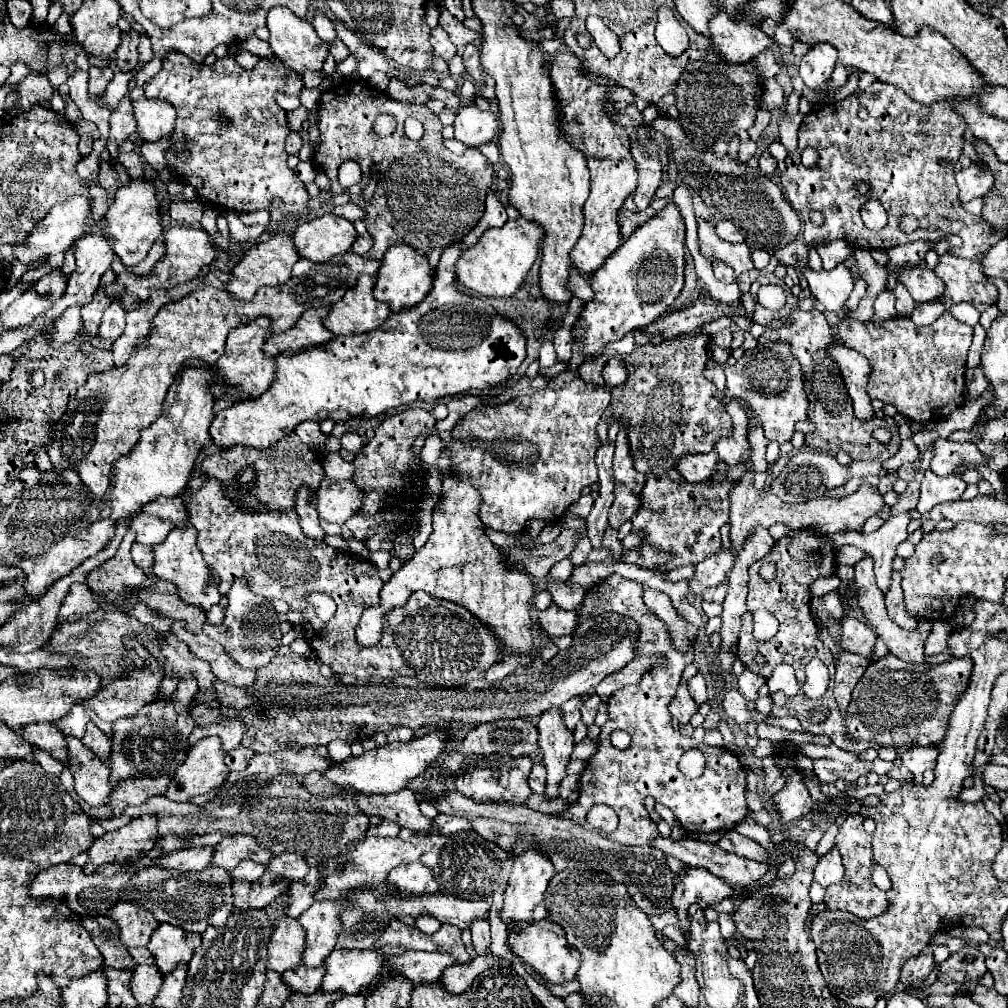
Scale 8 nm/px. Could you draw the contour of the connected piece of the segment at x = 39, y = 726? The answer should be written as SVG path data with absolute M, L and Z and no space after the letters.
M37 722L27 724L21 730L23 738L37 748L45 748L53 758L67 764L69 762L69 748L65 748L65 734L57 728L55 722Z

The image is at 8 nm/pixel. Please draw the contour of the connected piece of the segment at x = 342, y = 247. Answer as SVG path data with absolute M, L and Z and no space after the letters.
M325 214L301 222L299 228L293 232L293 242L297 244L299 256L319 264L337 254L349 252L355 240L357 230L353 222L335 214Z

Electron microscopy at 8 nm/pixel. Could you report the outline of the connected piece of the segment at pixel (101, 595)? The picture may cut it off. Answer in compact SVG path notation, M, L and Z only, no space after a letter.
M129 530L117 554L109 558L103 566L95 568L85 582L99 602L109 604L111 608L119 606L123 612L129 612L135 606L133 596L129 596L129 592L133 592L133 588L141 588L147 580L145 572L131 558L133 542L135 536Z

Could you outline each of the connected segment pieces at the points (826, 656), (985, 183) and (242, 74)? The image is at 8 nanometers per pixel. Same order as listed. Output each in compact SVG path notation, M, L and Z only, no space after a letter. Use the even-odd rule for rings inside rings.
M803 528L801 532L797 532L797 534L789 534L789 536L783 536L781 540L777 540L775 542L775 546L773 546L773 550L763 558L763 560L759 560L759 562L755 562L751 568L749 568L749 608L767 608L771 614L775 614L775 618L779 618L779 632L775 634L775 638L771 638L771 640L767 640L767 642L763 642L763 644L759 644L759 642L755 642L753 640L753 636L751 634L743 634L743 628L741 628L741 634L739 634L739 644L737 644L737 658L745 664L745 668L749 668L751 672L755 672L755 674L759 674L759 676L763 676L765 680L771 676L771 672L775 670L775 666L777 664L791 664L797 672L801 672L807 664L809 664L809 660L813 660L813 658L819 658L819 660L823 660L825 664L827 664L827 668L830 674L830 683L833 683L833 676L835 676L835 666L833 656L831 656L831 652L825 648L825 644L821 642L821 638L819 638L819 628L817 628L817 624L815 624L815 620L813 620L813 614L811 614L811 608L809 608L809 600L811 600L811 594L809 594L809 586L817 580L817 578L829 578L829 576L833 576L835 572L837 572L837 550L833 548L833 544L829 542L829 538L827 536L821 536L821 534L817 534L817 532L813 532L813 530L809 530L809 528ZM763 564L775 564L775 568L777 568L777 576L773 578L773 580L763 580L761 576L759 576L759 568L763 566ZM749 652L751 654L755 654L755 652L761 652L765 658L767 658L767 664L765 666L757 666L757 664L753 664L753 656L749 656Z
M971 164L969 168L955 172L955 180L959 186L961 202L981 198L993 186L993 174L989 172L987 166L981 166L981 164Z
M169 52L161 62L161 72L145 82L143 90L147 98L161 98L177 106L173 148L167 154L167 166L175 170L175 176L195 186L197 194L213 206L235 212L269 210L269 230L307 218L307 202L311 198L287 166L287 112L275 102L279 92L299 94L303 88L301 76L281 66L277 58L259 58L255 68L243 70L231 56L225 56L221 58L221 72L217 66L195 64L181 52ZM222 116L231 121L230 126L220 124ZM183 148L191 152L189 160L175 158ZM273 196L283 200L279 210L271 208Z

